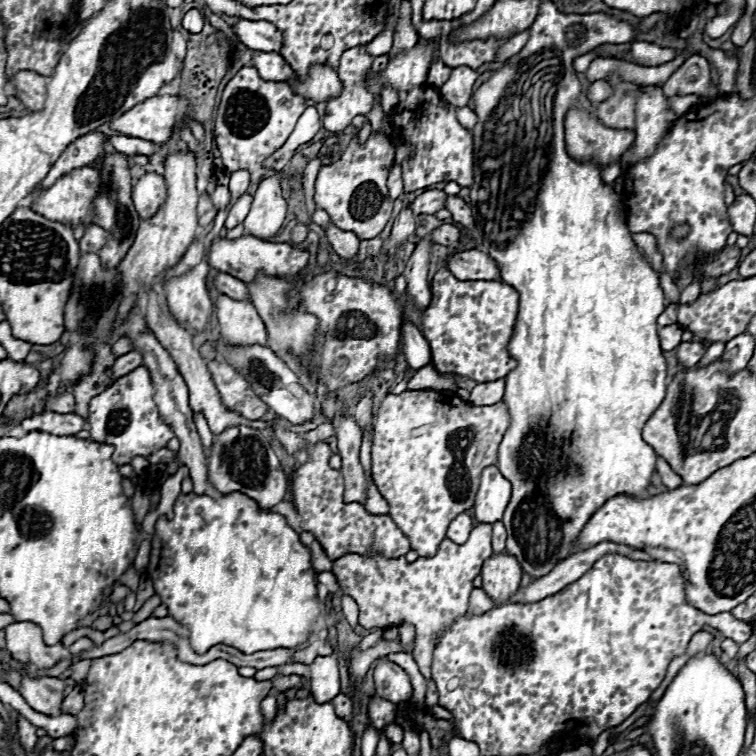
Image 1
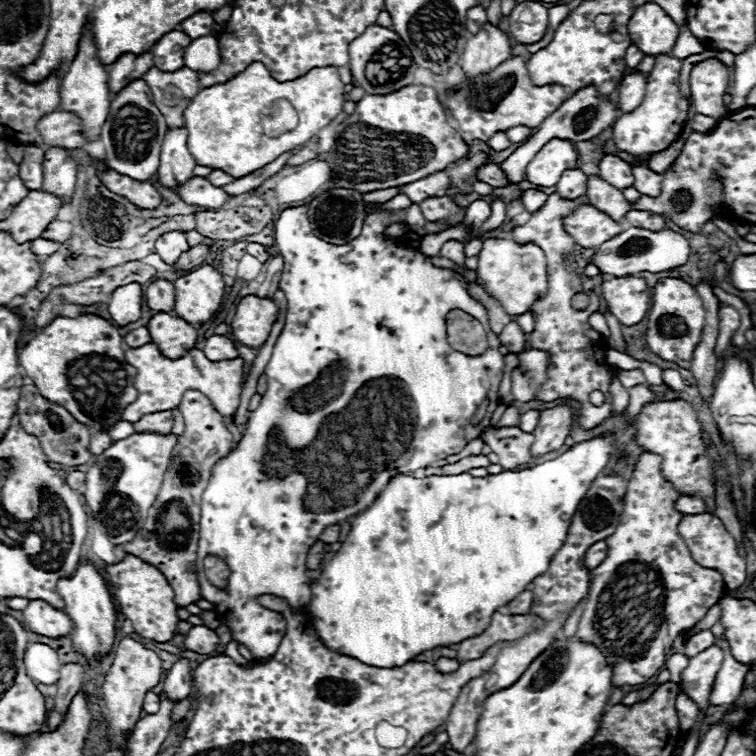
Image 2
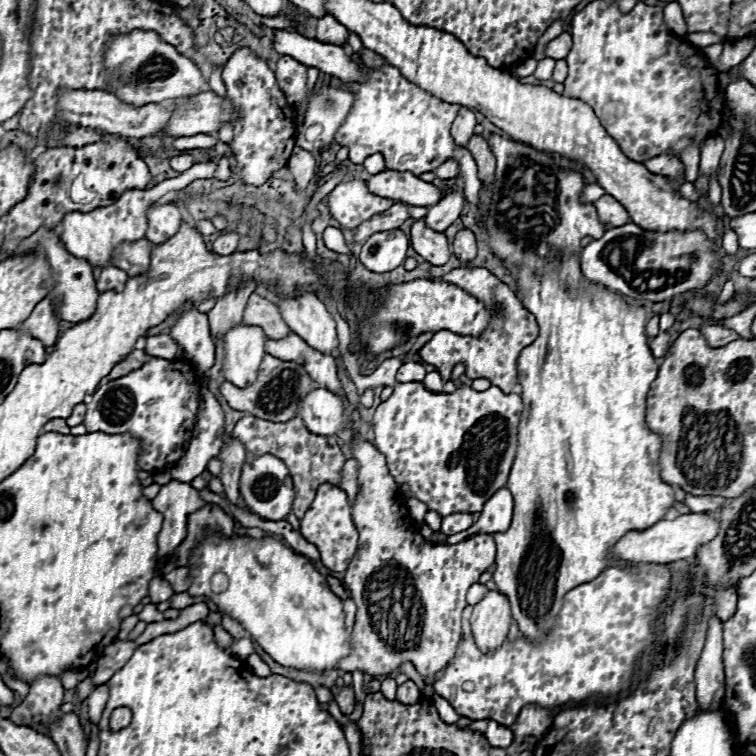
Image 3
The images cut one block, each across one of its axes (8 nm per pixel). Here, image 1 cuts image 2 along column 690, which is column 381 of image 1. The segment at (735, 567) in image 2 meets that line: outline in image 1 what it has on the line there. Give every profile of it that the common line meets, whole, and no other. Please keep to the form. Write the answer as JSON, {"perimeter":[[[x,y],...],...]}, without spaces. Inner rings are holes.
{"perimeter":[[[318,440],[316,444],[312,444],[312,448],[308,448],[308,456],[308,462],[298,466],[292,474],[292,498],[300,514],[302,530],[314,534],[330,560],[338,560],[346,554],[382,554],[384,558],[396,558],[404,556],[410,550],[408,538],[400,532],[400,528],[392,522],[388,514],[372,516],[364,510],[362,504],[342,502],[344,480],[340,470],[334,470],[328,464],[332,450],[326,442]]]}

